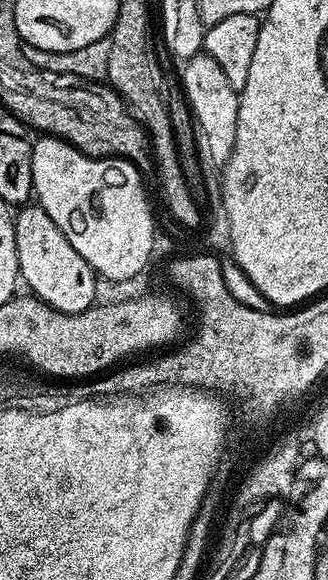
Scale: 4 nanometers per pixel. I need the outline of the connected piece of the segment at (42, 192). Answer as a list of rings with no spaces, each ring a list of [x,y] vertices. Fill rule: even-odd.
[[[42,134],[40,137],[33,139],[31,177],[33,178],[33,193],[36,202],[47,213],[47,217],[51,217],[51,221],[55,221],[55,225],[59,225],[63,237],[67,237],[67,241],[71,241],[71,249],[75,249],[75,253],[79,253],[79,257],[83,257],[83,261],[87,261],[87,265],[91,265],[91,269],[96,271],[102,280],[114,279],[115,282],[121,283],[124,279],[133,279],[153,259],[153,237],[155,234],[153,211],[149,208],[149,199],[145,196],[145,187],[141,184],[141,175],[142,172],[134,167],[128,159],[85,155],[77,150],[76,147],[72,147],[72,145],[65,142],[65,140],[57,138],[56,135]]]

